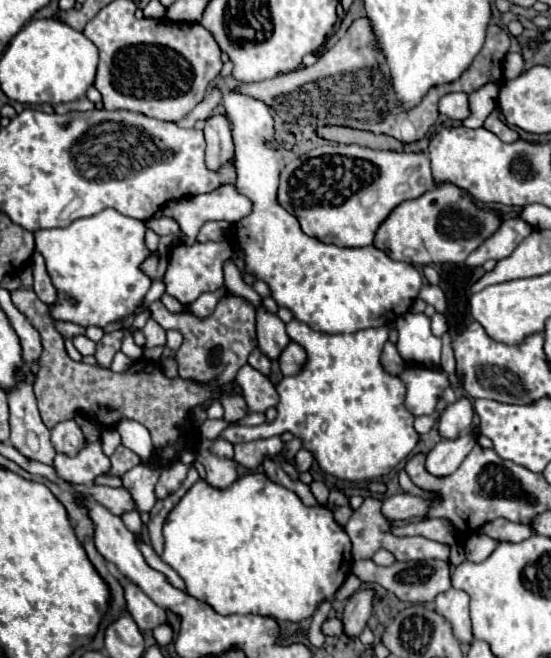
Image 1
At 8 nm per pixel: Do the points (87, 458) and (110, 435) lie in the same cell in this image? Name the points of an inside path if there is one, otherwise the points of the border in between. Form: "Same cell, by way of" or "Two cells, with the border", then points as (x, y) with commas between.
Two cells, with the border (102, 437), (103, 452), (105, 452), (105, 454), (110, 457)

